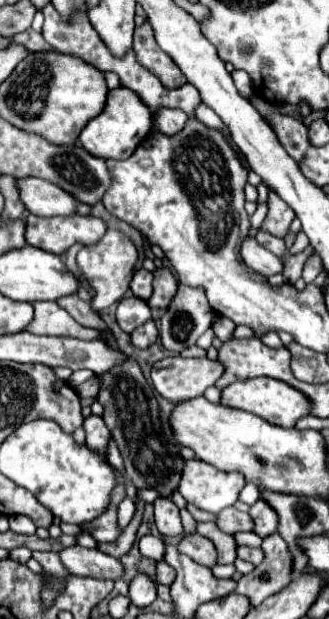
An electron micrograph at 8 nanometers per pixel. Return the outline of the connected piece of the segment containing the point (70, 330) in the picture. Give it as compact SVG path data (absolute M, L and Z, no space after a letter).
M37 302L33 304L35 318L25 328L31 334L47 334L47 336L75 336L83 340L97 340L101 334L95 328L81 326L71 318L71 314L61 308L57 302Z

